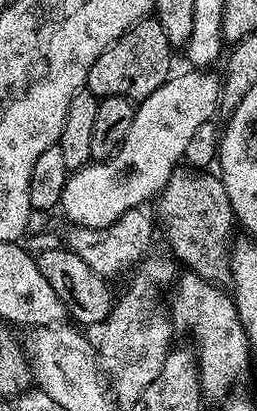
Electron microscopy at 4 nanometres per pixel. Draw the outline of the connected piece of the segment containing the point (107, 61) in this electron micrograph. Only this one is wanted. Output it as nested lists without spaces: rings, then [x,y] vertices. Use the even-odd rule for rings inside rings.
[[[146,16],[112,42],[99,60],[91,64],[85,85],[99,100],[107,96],[123,96],[130,100],[146,98],[171,77],[173,54],[175,50],[167,40],[167,32],[163,32],[163,24],[159,24],[156,17]]]

